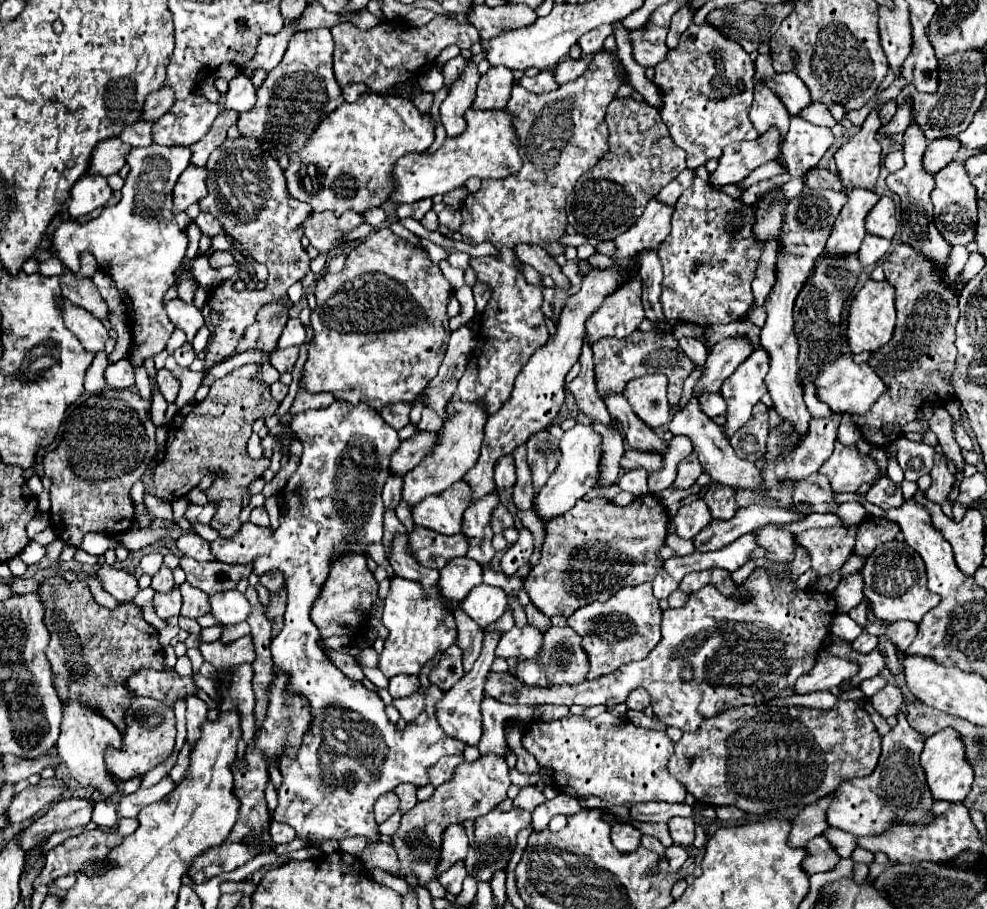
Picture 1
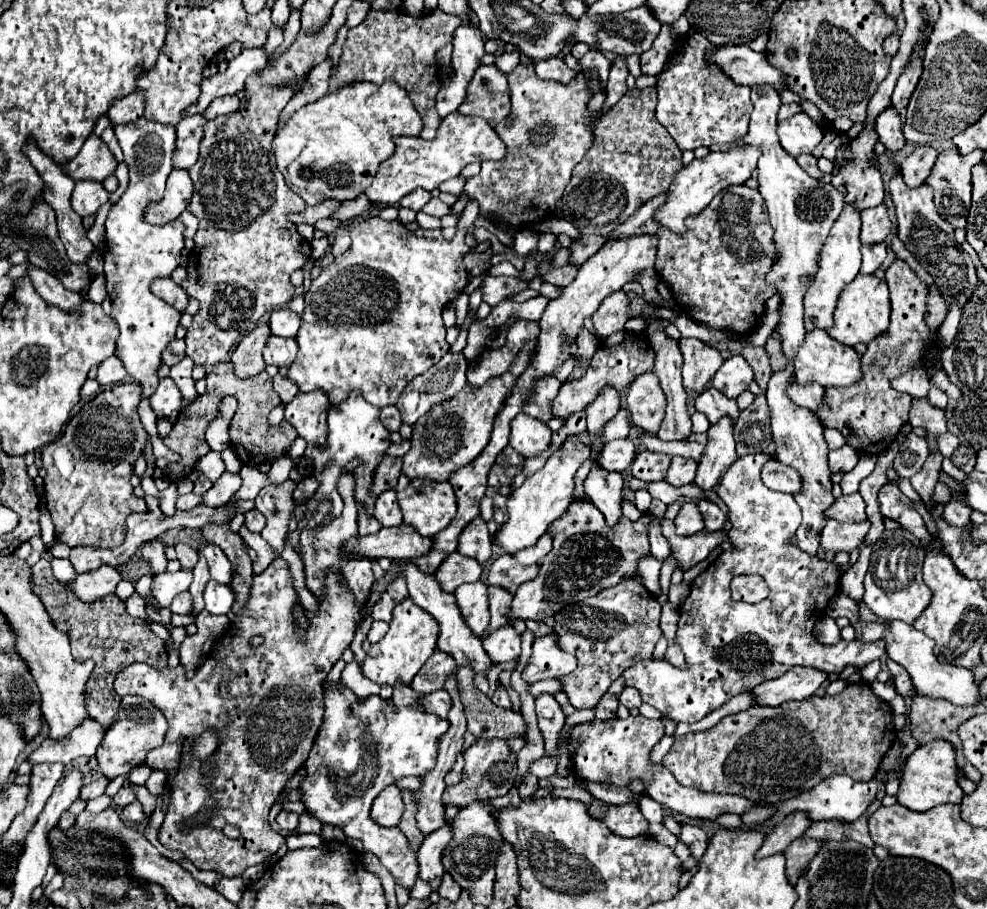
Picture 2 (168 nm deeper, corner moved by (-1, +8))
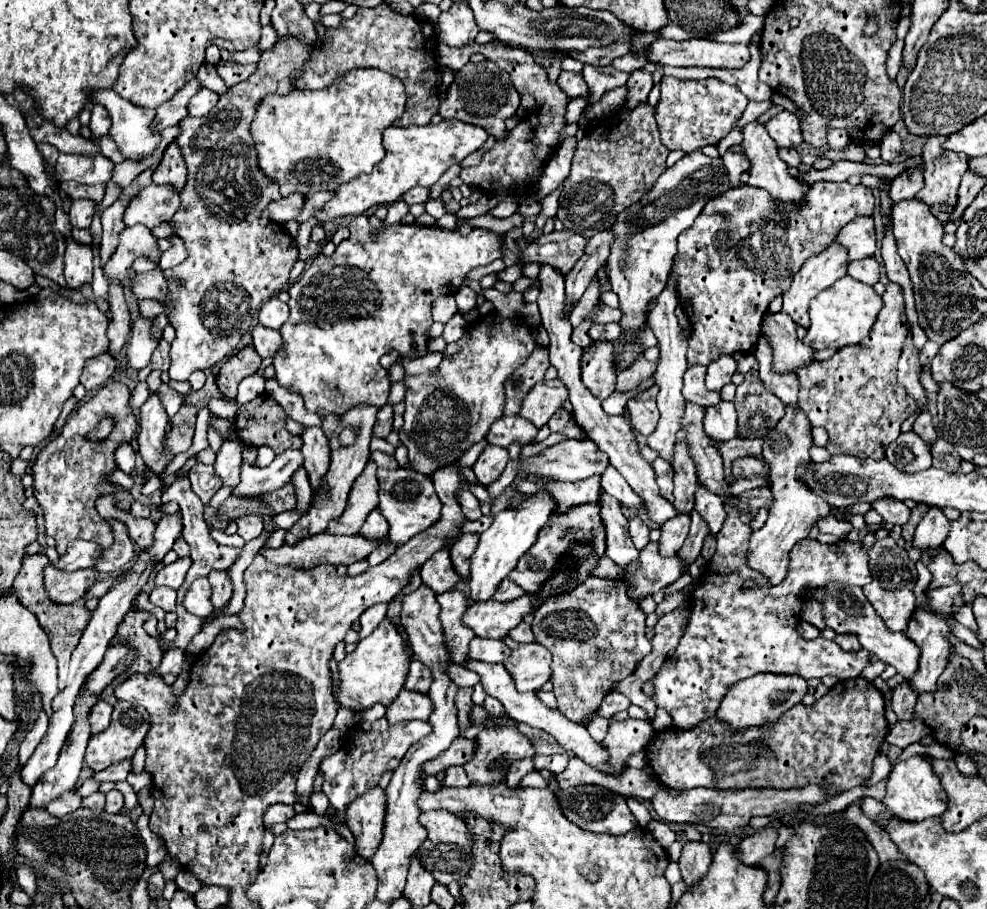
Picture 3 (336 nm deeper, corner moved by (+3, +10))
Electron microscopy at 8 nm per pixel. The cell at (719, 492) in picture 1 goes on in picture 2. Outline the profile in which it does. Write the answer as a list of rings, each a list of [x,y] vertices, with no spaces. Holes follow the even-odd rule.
[[[701,500],[701,502],[697,502],[697,506],[699,506],[701,514],[703,514],[705,530],[707,530],[707,532],[715,532],[715,530],[721,530],[721,528],[723,528],[723,524],[725,524],[725,514],[723,514],[723,510],[721,510],[717,504]]]

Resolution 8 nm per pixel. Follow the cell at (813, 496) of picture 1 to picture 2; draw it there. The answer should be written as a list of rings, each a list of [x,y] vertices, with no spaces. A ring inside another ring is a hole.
[[[771,460],[771,462],[765,462],[763,464],[763,470],[761,470],[761,480],[767,488],[771,490],[777,490],[777,492],[787,492],[787,494],[795,494],[799,492],[801,488],[801,478],[799,474],[785,466],[785,464],[779,464],[777,460]]]

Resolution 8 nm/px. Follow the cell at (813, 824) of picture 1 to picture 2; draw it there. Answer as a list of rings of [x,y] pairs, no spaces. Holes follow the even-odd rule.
[[[795,812],[785,816],[769,834],[765,834],[763,846],[757,850],[757,858],[767,858],[777,852],[783,852],[795,838],[799,838],[807,828],[811,820],[805,812]]]

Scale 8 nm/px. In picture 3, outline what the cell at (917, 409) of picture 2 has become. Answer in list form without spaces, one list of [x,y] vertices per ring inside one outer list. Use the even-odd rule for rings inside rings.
[[[911,340],[903,346],[903,354],[899,360],[899,372],[897,372],[897,382],[907,390],[907,394],[917,402],[919,410],[927,404],[925,390],[921,386],[921,362],[919,362],[919,350],[913,346]]]

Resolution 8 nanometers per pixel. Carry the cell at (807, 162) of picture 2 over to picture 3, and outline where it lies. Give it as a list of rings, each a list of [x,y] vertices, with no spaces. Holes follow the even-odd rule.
[[[795,148],[781,150],[781,152],[779,152],[779,156],[781,156],[781,160],[785,160],[791,168],[799,168],[799,166],[801,166],[801,156],[799,156],[799,152],[797,152]]]

